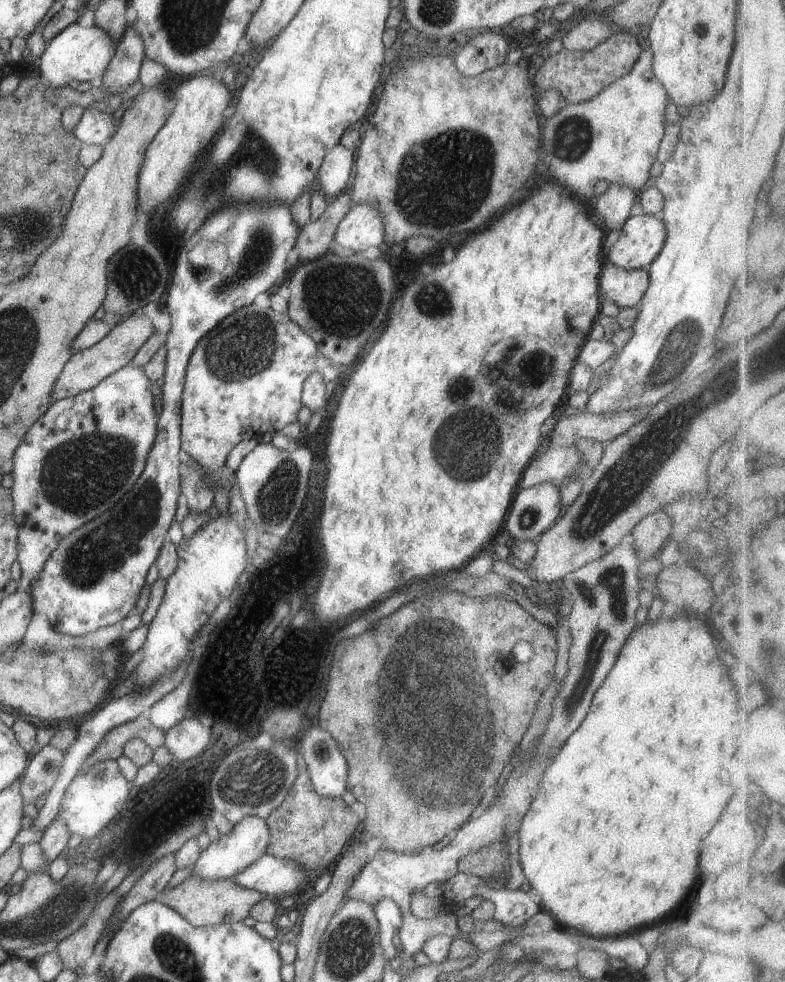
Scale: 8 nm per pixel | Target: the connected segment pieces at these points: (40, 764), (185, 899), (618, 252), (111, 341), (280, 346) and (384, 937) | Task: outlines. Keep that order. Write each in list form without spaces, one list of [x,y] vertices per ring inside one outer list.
[[[50,744],[35,752],[28,761],[20,779],[23,801],[35,804],[41,796],[47,795],[58,780],[65,752]]]
[[[196,874],[188,876],[182,883],[166,888],[160,899],[167,898],[168,906],[180,913],[192,926],[208,926],[242,921],[249,915],[250,908],[265,895],[257,890],[242,888],[232,879],[206,880]]]
[[[643,213],[629,217],[616,243],[605,250],[605,261],[624,270],[648,270],[665,240],[665,224],[655,215]]]
[[[137,313],[128,315],[120,324],[112,327],[100,342],[93,344],[90,348],[76,352],[66,362],[54,388],[52,390],[52,400],[70,398],[94,388],[101,380],[110,376],[113,372],[120,370],[136,356],[138,349],[145,344],[146,339],[156,332],[152,320],[146,315]]]
[[[254,303],[235,310],[200,339],[190,357],[182,393],[181,452],[208,470],[218,470],[242,440],[260,438],[266,432],[273,435],[288,424],[299,423],[303,384],[321,363],[318,353],[315,340],[288,315]]]
[[[382,898],[382,900],[374,902],[373,907],[380,928],[378,936],[380,936],[380,944],[384,948],[384,960],[389,964],[398,953],[394,946],[394,936],[402,927],[403,914],[400,906],[390,898]]]

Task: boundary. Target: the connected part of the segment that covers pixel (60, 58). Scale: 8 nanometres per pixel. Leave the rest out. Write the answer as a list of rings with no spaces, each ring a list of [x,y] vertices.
[[[78,21],[64,28],[58,36],[52,37],[52,40],[49,40],[45,46],[34,71],[47,84],[54,87],[64,87],[72,82],[80,81],[97,84],[102,80],[102,74],[106,72],[117,47],[112,36],[104,32],[104,28],[98,28],[96,25],[82,27]]]

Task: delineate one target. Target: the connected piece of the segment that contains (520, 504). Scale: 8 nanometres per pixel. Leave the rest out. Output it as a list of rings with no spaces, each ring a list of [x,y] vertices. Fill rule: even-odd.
[[[552,482],[518,490],[503,524],[506,542],[536,540],[560,518],[563,510],[560,489]]]

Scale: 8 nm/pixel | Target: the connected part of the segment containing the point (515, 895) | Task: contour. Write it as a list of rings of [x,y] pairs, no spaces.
[[[485,888],[484,899],[494,903],[494,920],[508,928],[519,930],[542,908],[535,897],[522,890]]]

